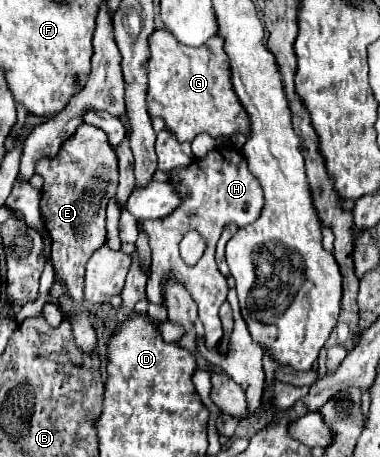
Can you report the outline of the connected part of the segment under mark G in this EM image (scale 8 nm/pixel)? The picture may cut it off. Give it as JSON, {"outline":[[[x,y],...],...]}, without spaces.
{"outline":[[[167,29],[153,31],[149,37],[151,57],[145,65],[147,69],[147,109],[151,111],[151,119],[159,117],[165,121],[165,127],[179,139],[179,141],[193,141],[199,133],[209,133],[211,137],[233,135],[237,131],[249,131],[249,119],[245,109],[241,107],[233,87],[231,87],[231,73],[227,55],[223,51],[223,37],[215,35],[201,47],[185,47],[175,41],[175,37]]]}

